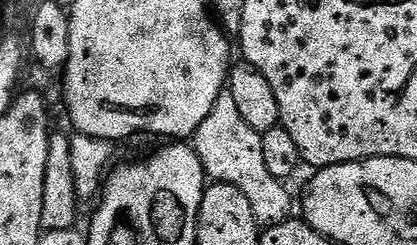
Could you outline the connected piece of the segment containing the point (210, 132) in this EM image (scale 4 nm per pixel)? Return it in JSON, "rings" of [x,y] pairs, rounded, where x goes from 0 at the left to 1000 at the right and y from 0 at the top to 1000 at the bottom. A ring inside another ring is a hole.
{"rings":[[[535,376],[525,392],[525,408],[516,408],[516,441],[506,441],[496,490],[487,490],[487,506],[477,506],[477,522],[463,543],[458,592],[487,669],[494,731],[554,751],[564,767],[573,767],[573,784],[583,784],[583,800],[592,800],[592,833],[602,833],[602,865],[612,865],[619,927],[633,931],[695,902],[700,873],[693,869],[707,857],[707,808],[693,796],[693,776],[683,763],[691,755],[676,731],[650,718],[640,665],[631,653],[626,547],[612,539],[612,522],[602,522],[602,506],[592,506],[592,490],[583,490],[583,473],[573,461],[573,437],[564,429],[564,408],[552,384]]]}

